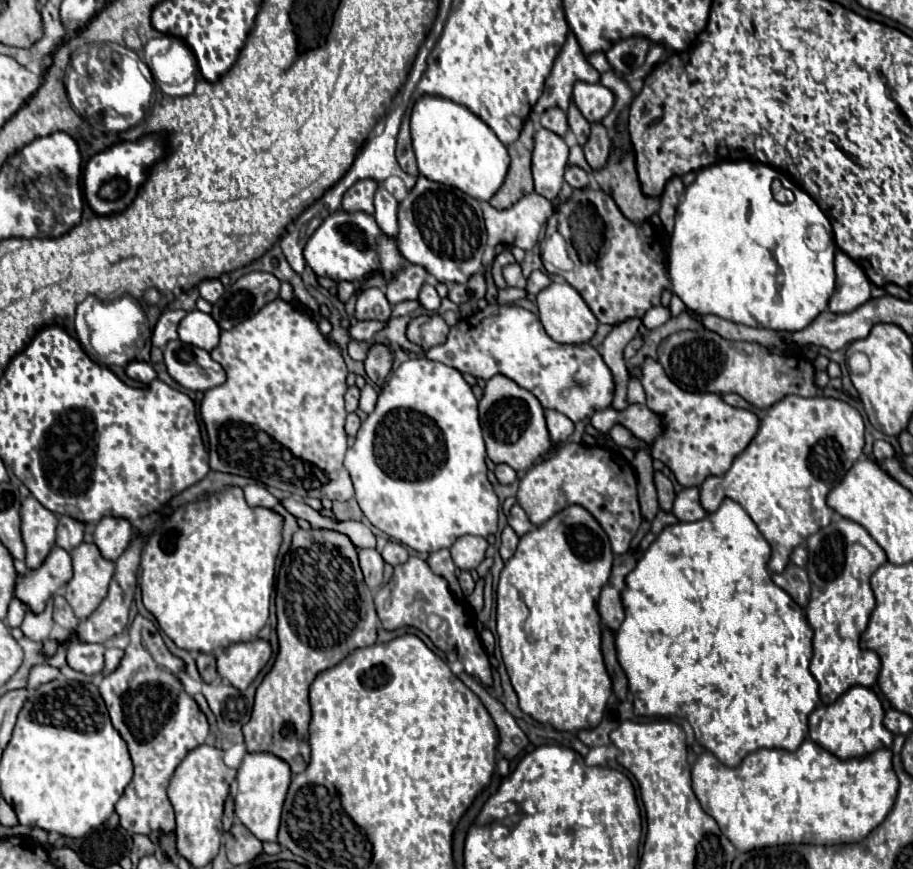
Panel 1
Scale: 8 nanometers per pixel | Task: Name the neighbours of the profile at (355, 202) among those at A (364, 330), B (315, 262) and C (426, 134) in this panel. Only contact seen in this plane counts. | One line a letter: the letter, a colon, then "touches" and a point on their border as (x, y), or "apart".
A: apart
B: touches (357, 210)
C: apart

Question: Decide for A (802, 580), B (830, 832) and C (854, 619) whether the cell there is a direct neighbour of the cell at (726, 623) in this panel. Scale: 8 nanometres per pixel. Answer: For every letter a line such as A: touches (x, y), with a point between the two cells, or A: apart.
A: touches (786, 592)
B: touches (752, 752)
C: touches (812, 655)

